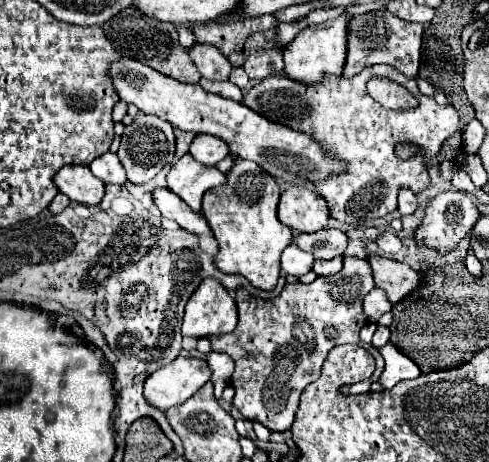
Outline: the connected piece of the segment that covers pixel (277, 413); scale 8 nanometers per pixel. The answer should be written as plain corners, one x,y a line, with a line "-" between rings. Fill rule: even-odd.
345,257
343,269
331,277
317,277
311,285
303,283
287,283
279,297
261,301
251,297
245,289
237,289
235,301
239,309
239,323
233,333
227,335
213,335
211,347
213,351
227,353
235,361
235,373
231,375
231,385
235,389
233,405
245,419
259,421
269,431
287,431
293,425
295,411
299,405
301,391
319,379
321,365
327,353
339,343
361,343
359,331
367,323
363,315
363,297
375,287
371,267
365,259
359,257

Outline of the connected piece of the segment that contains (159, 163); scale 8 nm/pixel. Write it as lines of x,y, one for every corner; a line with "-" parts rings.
137,115
133,123
125,127
123,137
121,137
121,147
117,151
117,157
127,171
127,179
137,185
153,179
163,169
163,165
169,165
173,161
173,155
175,155
173,125
153,115

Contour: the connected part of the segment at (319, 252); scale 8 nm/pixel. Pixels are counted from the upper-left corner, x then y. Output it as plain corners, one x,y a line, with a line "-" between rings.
321,229
315,233
301,233
293,239
293,245
313,253
317,259
333,259
343,255
347,241
347,235
339,229

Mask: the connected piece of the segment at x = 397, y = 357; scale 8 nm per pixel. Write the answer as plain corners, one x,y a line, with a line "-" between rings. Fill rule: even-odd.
387,343
379,349
379,353
383,355
385,359
385,369
379,377
379,383
383,385
383,389
391,389
395,387
399,381
407,381
407,379
415,379
421,375
419,367
409,359
405,357
395,345

